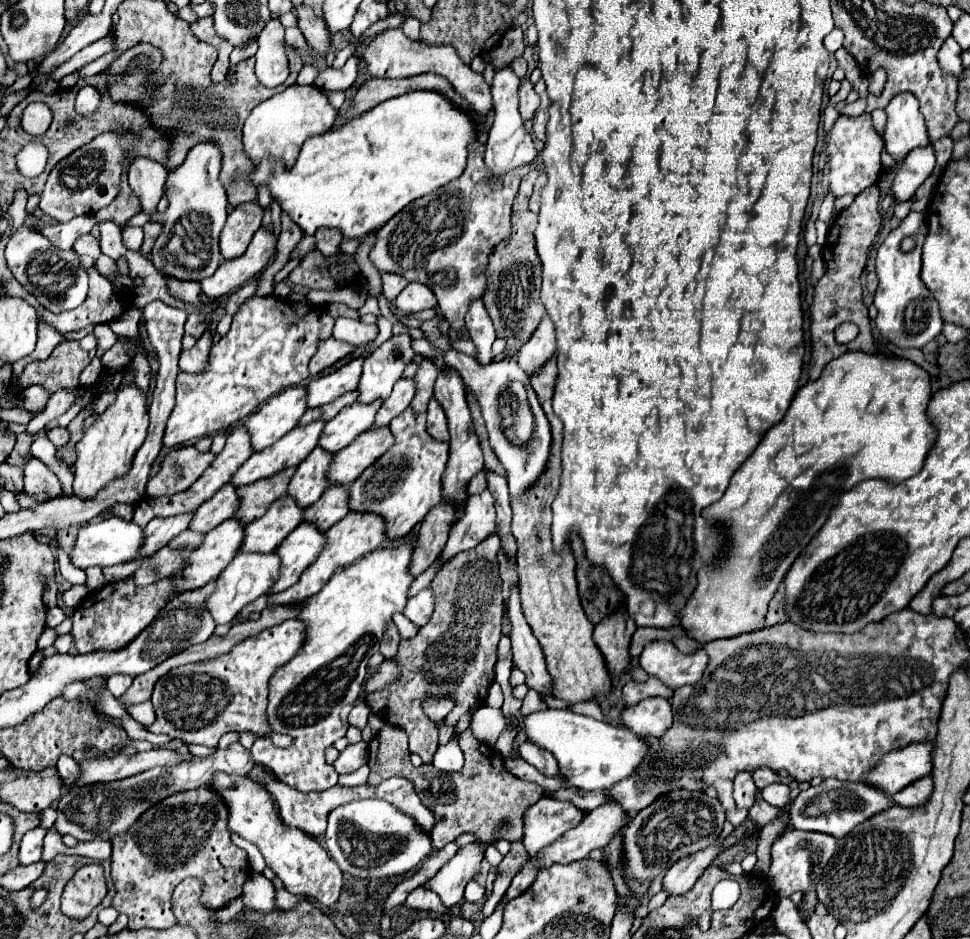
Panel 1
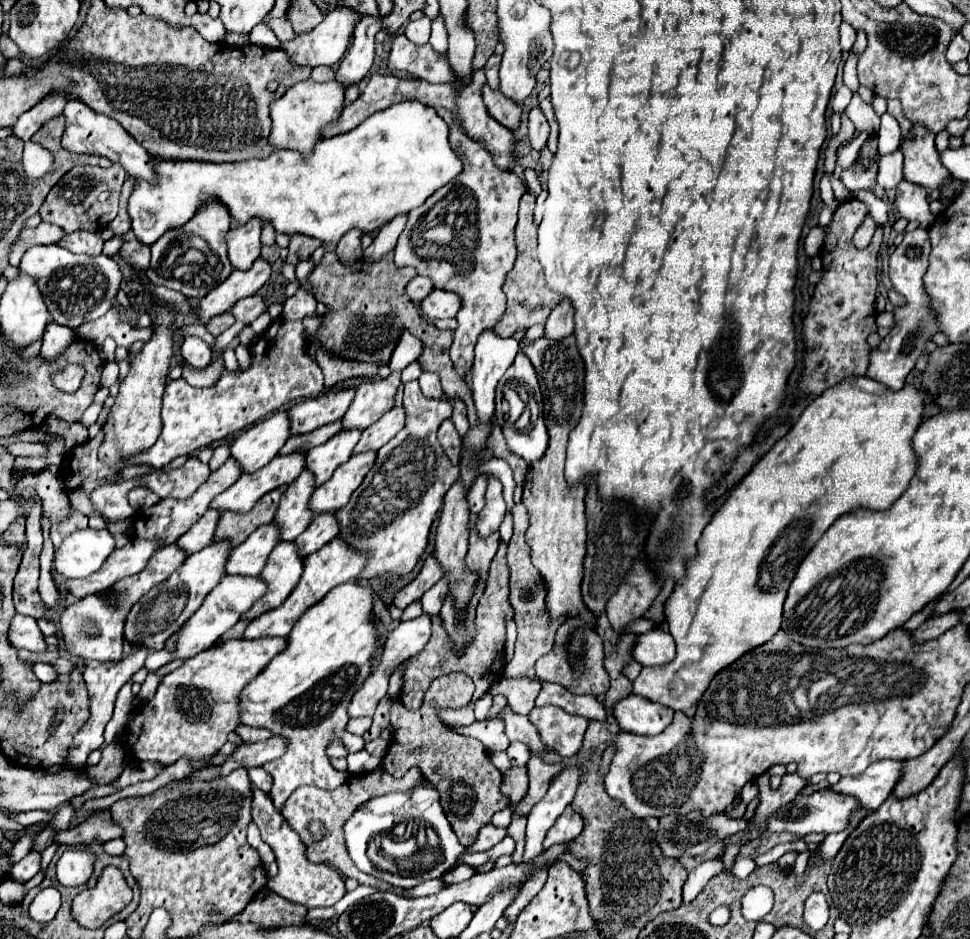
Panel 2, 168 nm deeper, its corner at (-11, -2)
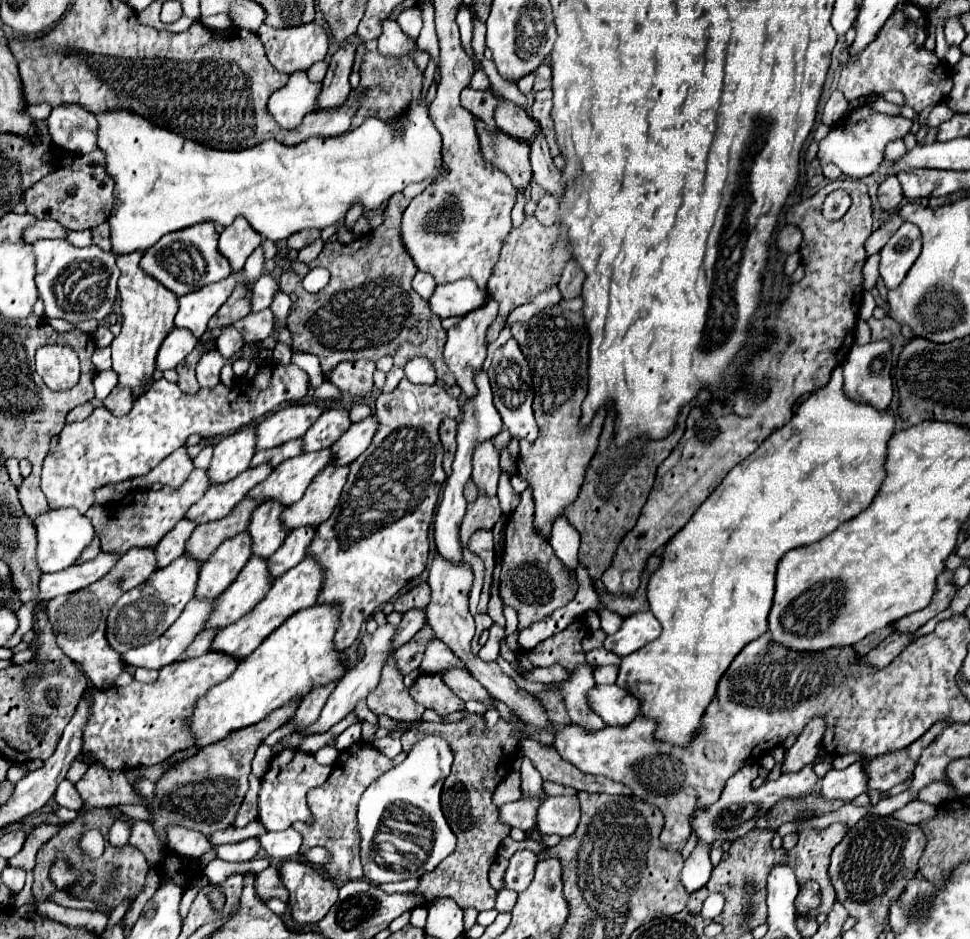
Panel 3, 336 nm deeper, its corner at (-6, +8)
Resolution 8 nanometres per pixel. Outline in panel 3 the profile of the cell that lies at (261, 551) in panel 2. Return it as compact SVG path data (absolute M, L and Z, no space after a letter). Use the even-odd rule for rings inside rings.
M238 533L224 541L212 557L200 565L196 599L214 599L218 597L240 573L240 569L250 559L250 535Z

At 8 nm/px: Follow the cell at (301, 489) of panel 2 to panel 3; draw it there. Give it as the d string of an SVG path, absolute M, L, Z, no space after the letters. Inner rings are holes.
M266 501L258 505L250 517L248 529L252 539L252 555L270 559L274 551L284 543L286 539L286 527L280 523L280 513L284 507L276 501Z

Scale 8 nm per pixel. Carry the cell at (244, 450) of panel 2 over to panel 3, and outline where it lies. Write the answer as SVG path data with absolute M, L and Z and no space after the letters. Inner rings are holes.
M242 427L240 431L224 437L216 443L212 461L208 465L210 485L228 483L250 467L250 459L256 453L256 429Z

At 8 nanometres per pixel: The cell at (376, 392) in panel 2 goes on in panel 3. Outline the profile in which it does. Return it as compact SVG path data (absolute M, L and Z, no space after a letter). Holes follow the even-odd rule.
M336 405L334 409L322 413L322 417L318 417L318 421L304 433L302 453L328 449L332 443L336 443L340 439L340 435L348 427L350 427L348 411L344 411L340 405Z

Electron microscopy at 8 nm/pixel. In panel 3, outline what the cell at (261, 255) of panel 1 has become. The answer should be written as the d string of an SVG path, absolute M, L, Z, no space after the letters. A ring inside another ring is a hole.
M232 273L230 277L206 285L194 293L188 293L184 297L180 297L180 309L176 313L174 325L180 329L188 329L192 331L194 337L202 337L206 331L206 325L210 321L210 317L220 309L220 305L230 297L234 285L238 281L238 275Z

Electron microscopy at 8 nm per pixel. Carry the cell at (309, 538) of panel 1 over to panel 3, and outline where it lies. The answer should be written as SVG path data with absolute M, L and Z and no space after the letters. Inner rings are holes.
M250 557L234 583L214 603L210 621L206 621L204 629L224 629L244 617L268 593L270 585L272 579L266 569L266 561Z

